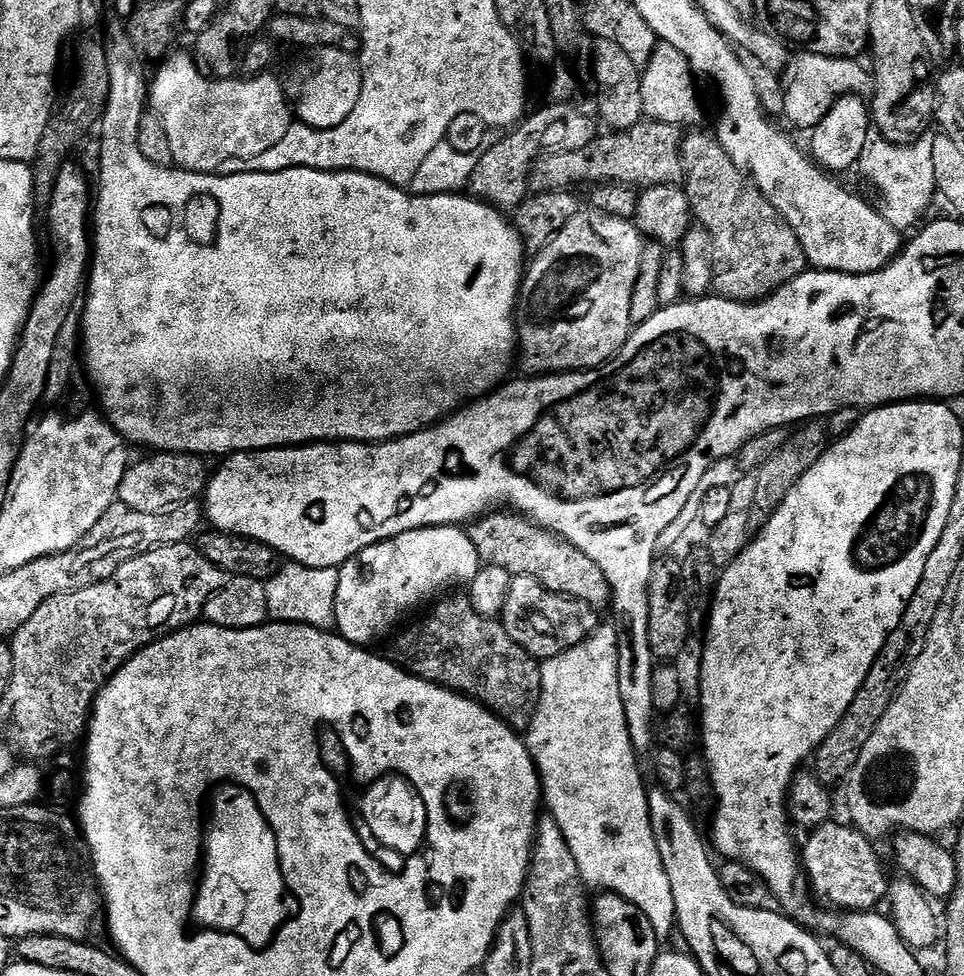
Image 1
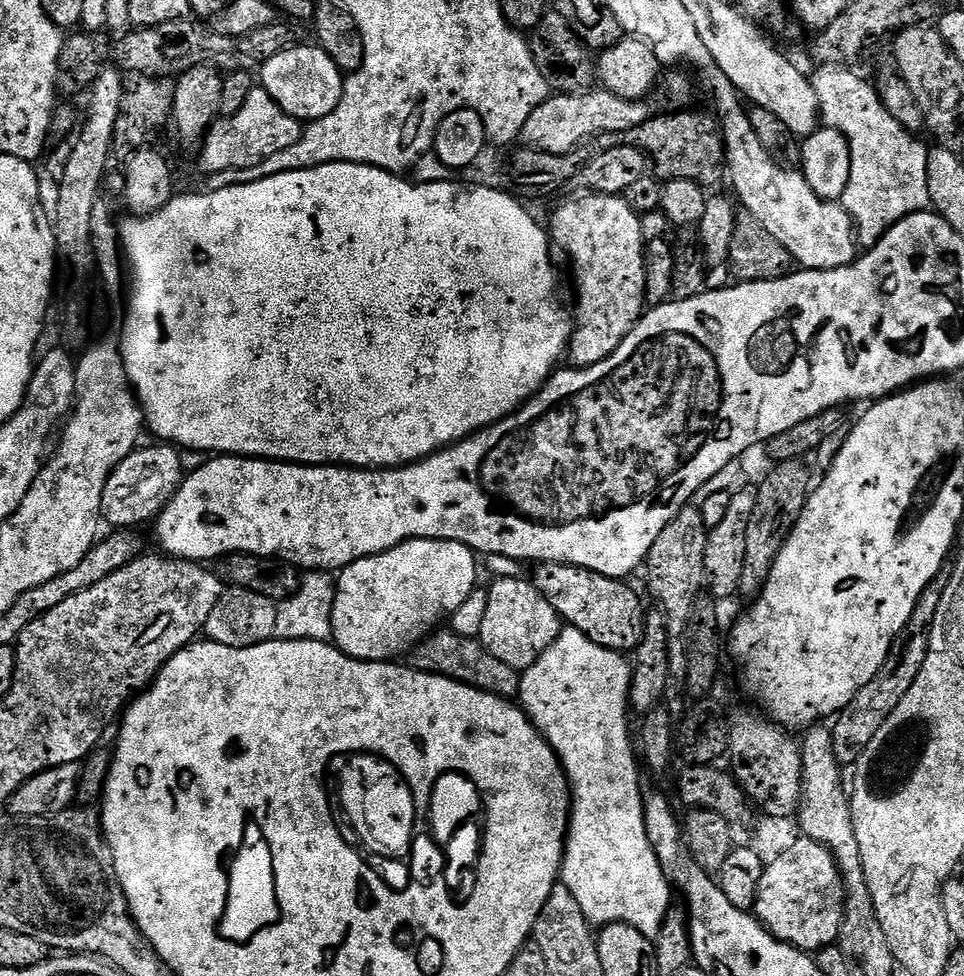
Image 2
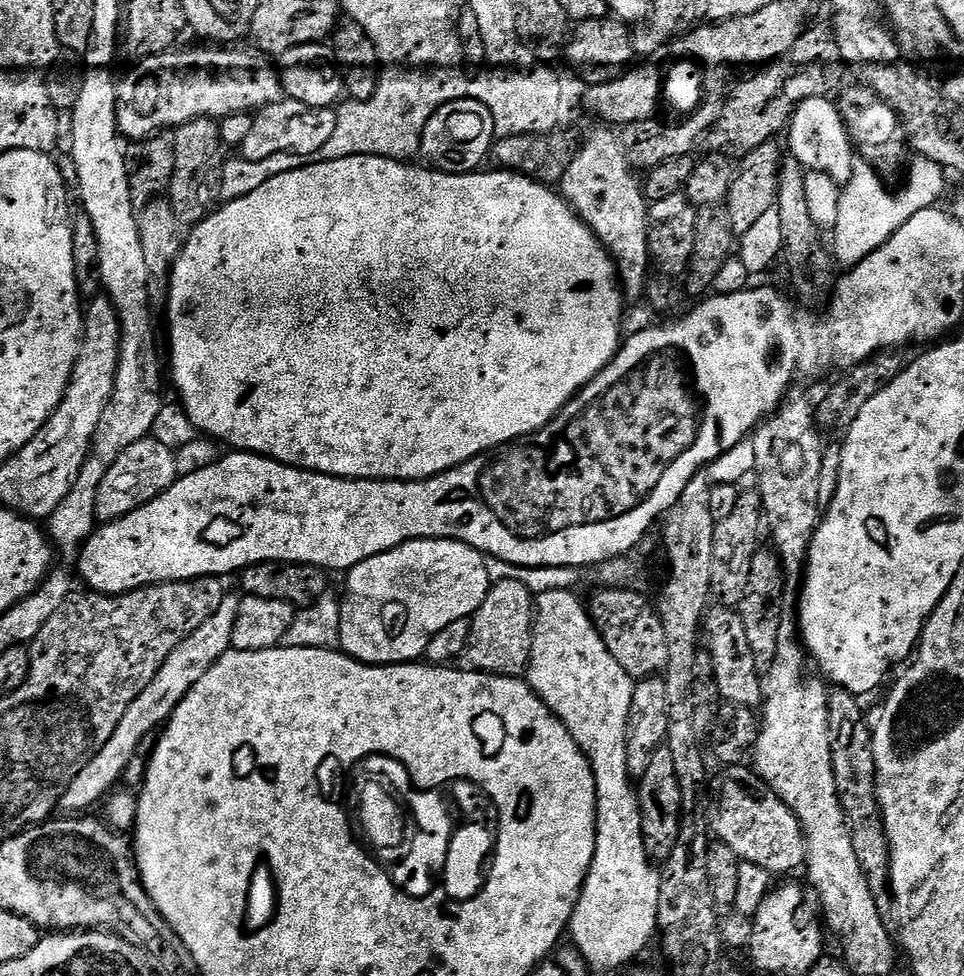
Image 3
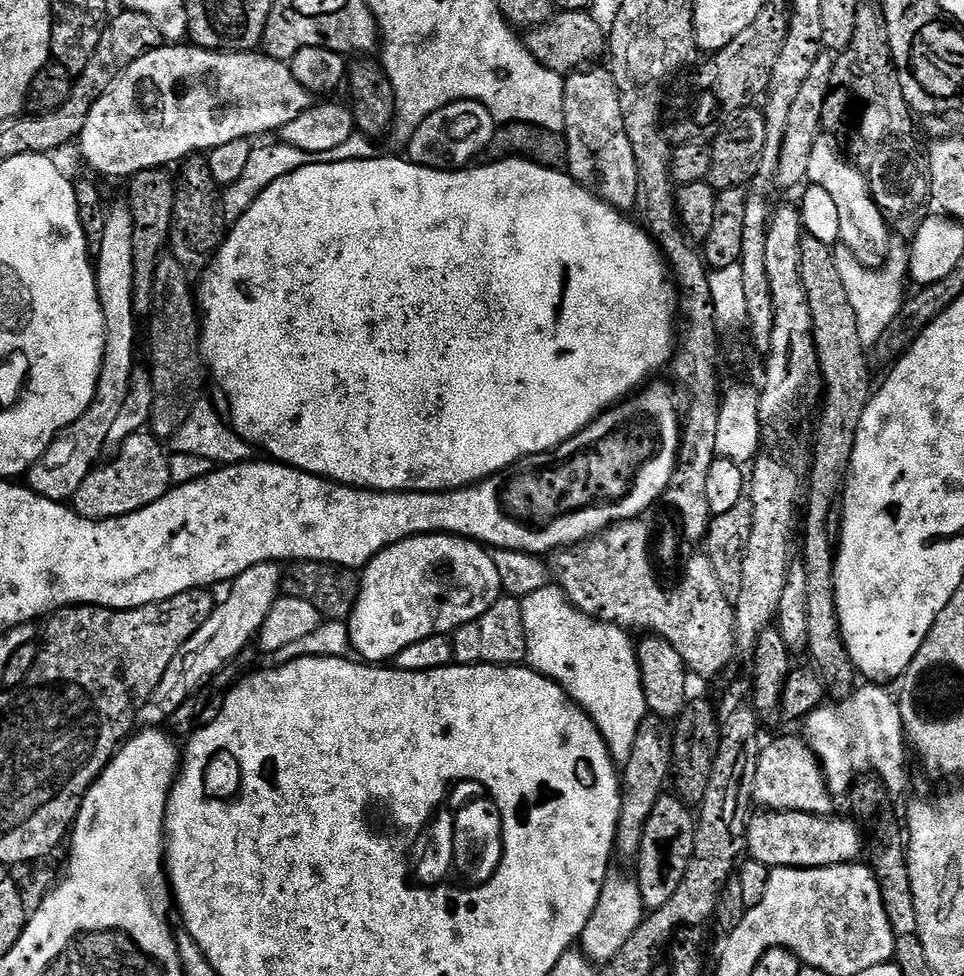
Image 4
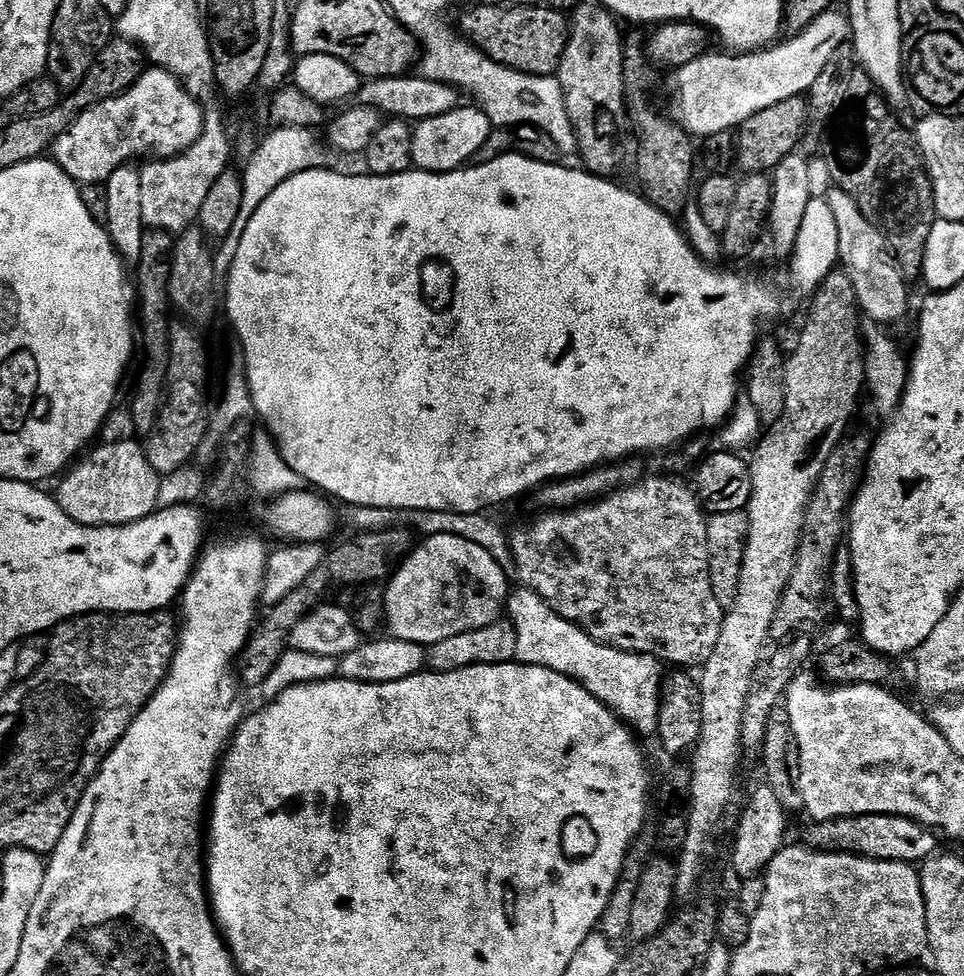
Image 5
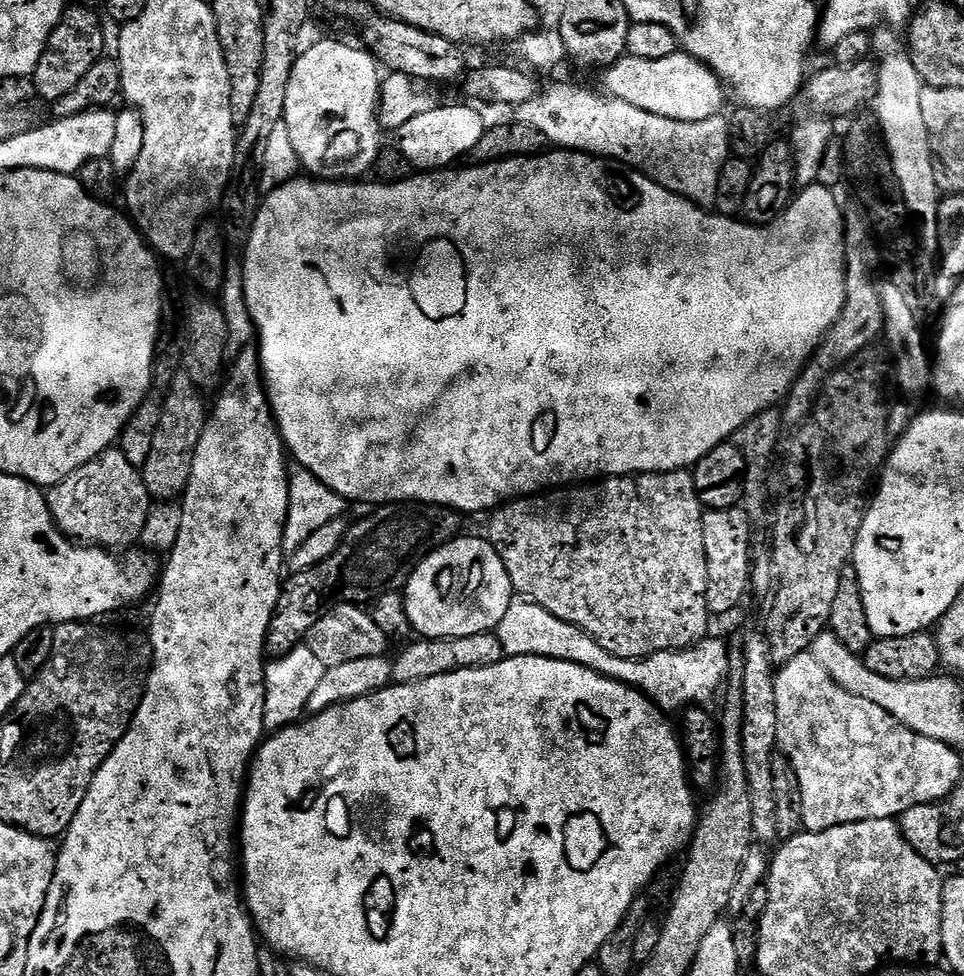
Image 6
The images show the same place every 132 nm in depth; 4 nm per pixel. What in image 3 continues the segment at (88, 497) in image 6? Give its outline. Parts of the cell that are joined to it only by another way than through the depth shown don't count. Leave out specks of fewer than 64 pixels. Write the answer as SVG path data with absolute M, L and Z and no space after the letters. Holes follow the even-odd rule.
M145 438L134 442L110 466L106 478L102 478L102 486L98 486L96 499L96 519L100 522L117 520L158 498L174 481L176 475L176 454L173 449L167 448L153 438Z

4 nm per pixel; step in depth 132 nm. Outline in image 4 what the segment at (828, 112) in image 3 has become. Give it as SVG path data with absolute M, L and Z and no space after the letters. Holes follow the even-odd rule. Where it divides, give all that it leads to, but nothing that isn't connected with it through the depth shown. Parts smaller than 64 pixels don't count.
M820 134L814 142L807 179L815 187L826 190L826 194L830 194L830 199L837 204L839 243L851 250L860 264L873 270L879 269L879 264L888 256L888 223L870 194L866 178L860 173L859 168L849 163L841 145L831 135Z

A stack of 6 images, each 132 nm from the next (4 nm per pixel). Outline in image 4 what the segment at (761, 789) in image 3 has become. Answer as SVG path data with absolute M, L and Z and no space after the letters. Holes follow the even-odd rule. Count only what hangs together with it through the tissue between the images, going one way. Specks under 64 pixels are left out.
M764 810L761 816L753 815L748 821L748 839L746 841L746 852L749 857L758 862L762 862L767 866L769 870L774 868L829 868L830 866L838 866L839 864L850 864L861 859L860 851L865 851L866 840L860 837L861 829L857 827L851 819L848 820L836 820L835 815L830 816L815 816L814 814L806 814L805 812L773 812L771 810Z

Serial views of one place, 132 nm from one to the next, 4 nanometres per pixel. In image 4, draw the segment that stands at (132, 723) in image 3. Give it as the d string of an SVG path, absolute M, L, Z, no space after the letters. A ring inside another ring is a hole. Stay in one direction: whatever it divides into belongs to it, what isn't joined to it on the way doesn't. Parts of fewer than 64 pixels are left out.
M272 561L252 566L250 570L244 571L242 575L231 581L229 588L232 589L229 590L228 597L217 603L215 610L210 614L210 618L206 618L206 622L202 622L200 629L184 643L182 650L178 650L178 654L174 654L174 662L170 662L170 666L166 666L166 674L162 674L162 682L158 682L158 690L154 690L154 694L150 694L146 706L142 706L138 717L141 725L163 725L160 724L163 720L170 719L207 680L209 683L217 672L220 672L226 665L233 663L236 657L249 647L248 643L251 640L253 643L259 637L262 622L266 622L266 614L270 614L274 602L280 599L282 595L280 590L282 576L281 565Z

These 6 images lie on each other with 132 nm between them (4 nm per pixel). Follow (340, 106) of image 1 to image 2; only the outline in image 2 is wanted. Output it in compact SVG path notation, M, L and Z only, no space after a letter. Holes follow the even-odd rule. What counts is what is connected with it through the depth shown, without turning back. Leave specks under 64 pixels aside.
M307 42L299 46L289 46L282 54L274 54L258 70L259 83L266 89L284 110L301 122L321 120L339 107L344 97L345 73L327 47L311 48Z

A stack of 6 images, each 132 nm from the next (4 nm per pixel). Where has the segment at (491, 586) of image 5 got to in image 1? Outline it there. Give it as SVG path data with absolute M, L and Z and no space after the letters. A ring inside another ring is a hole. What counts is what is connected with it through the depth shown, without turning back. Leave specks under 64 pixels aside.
M460 526L419 528L378 542L374 546L362 550L339 567L335 631L352 644L372 646L375 640L382 639L411 608L416 608L419 604L424 603L427 605L429 602L435 601L441 594L459 589L456 588L459 584L461 586L471 584L480 567L482 567L482 561L478 550L467 531Z

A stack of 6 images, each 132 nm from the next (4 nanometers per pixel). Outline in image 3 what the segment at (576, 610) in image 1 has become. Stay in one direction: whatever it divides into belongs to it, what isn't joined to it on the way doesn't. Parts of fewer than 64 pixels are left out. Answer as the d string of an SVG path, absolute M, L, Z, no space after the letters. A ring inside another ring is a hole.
M520 581L493 583L482 606L471 617L472 630L466 660L473 669L489 672L491 676L523 677L532 657L534 631L534 595Z

